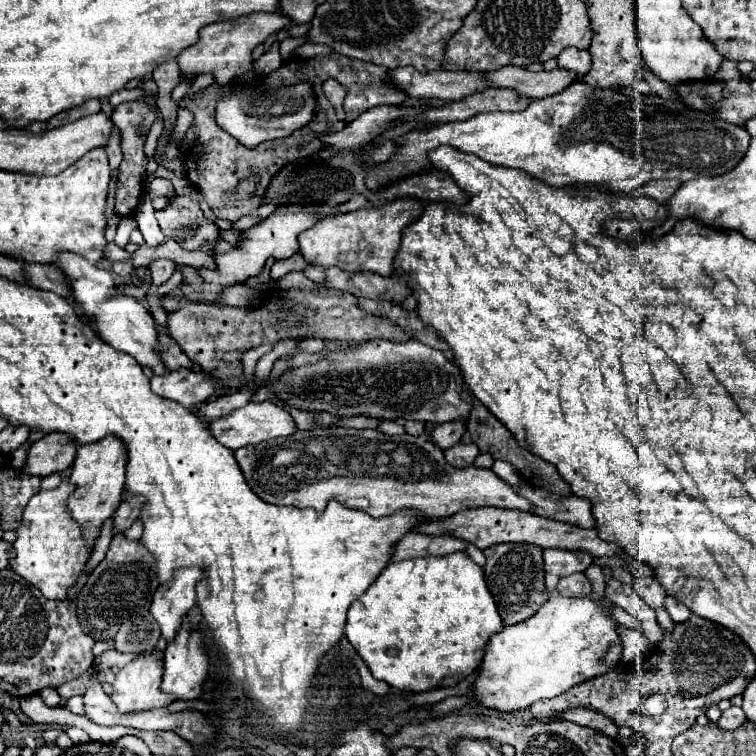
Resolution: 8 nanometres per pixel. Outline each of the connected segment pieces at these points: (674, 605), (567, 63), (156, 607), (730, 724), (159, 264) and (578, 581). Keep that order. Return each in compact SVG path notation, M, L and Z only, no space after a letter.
M666 596L664 608L666 608L666 612L672 616L674 622L686 622L686 620L692 616L692 612L690 612L682 602L678 602L678 600L672 598L672 596Z
M566 48L560 56L558 56L558 66L572 70L580 76L584 76L590 66L592 66L592 58L588 50L578 50L578 48Z
M184 566L176 570L170 582L164 582L150 604L150 614L158 620L162 636L170 642L182 624L182 618L196 602L196 582L200 582L200 568Z
M732 706L732 708L728 708L728 710L724 710L722 712L722 716L720 716L720 720L716 722L722 730L736 730L740 724L744 724L746 722L746 716L744 716L744 712L742 712L742 708L736 708L736 706Z
M156 260L152 266L150 266L150 278L152 278L152 284L154 286L160 286L164 284L176 270L176 264L172 260Z
M570 574L560 578L556 592L560 592L562 596L590 596L592 586L584 574Z

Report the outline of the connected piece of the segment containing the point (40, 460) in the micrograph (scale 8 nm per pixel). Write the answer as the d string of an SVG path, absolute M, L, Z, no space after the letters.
M46 434L30 446L24 472L42 478L64 472L72 466L78 446L80 444L68 434Z

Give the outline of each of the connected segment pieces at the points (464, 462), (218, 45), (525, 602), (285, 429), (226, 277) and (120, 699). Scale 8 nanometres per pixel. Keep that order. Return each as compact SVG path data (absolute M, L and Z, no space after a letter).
M456 444L448 450L444 450L444 460L448 460L452 466L456 468L464 468L464 466L470 466L476 456L478 456L478 446L476 444Z
M280 12L268 14L246 14L244 18L234 18L232 22L212 22L200 30L200 40L194 46L188 46L178 56L182 74L206 74L212 72L220 86L226 86L240 74L252 72L252 50L262 44L270 34L290 26L290 18Z
M494 544L484 550L486 584L496 600L504 626L528 620L548 600L550 592L544 586L542 548L534 544Z
M248 402L244 408L234 410L226 418L212 420L210 430L220 440L220 444L228 446L230 450L236 450L236 448L242 448L246 444L260 444L264 440L272 440L278 436L290 436L296 432L296 422L288 410L284 410L282 406L278 406L274 402L260 402L260 404Z
M280 206L280 210L274 210L268 218L264 218L256 226L240 232L240 242L232 250L228 250L224 254L212 254L216 268L214 270L210 270L210 268L196 270L198 274L202 274L200 278L202 278L204 286L200 286L200 290L190 290L190 286L186 286L182 282L180 284L182 296L192 302L196 300L196 302L216 304L216 294L220 294L220 290L226 290L228 286L234 286L234 284L244 284L248 278L262 274L268 258L272 258L272 260L292 258L300 250L298 234L308 230L310 226L314 226L320 220L322 220L322 216L318 216L318 206L304 206L304 210L300 210L300 206Z
M148 650L140 658L128 662L114 680L112 700L120 712L140 712L170 706L176 698L168 698L160 690L164 664L158 650Z

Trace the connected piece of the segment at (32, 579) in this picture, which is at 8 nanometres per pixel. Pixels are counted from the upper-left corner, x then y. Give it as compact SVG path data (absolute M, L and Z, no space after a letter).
M62 482L56 490L42 490L30 498L24 508L24 518L18 528L18 540L12 544L16 558L10 560L10 568L24 580L34 584L50 600L66 600L70 588L78 582L78 576L86 570L92 554L92 546L84 542L80 526L72 522L68 514L68 496L76 490L70 482Z

